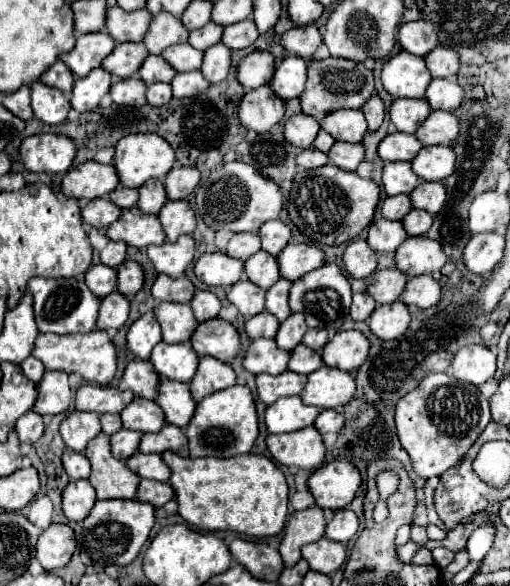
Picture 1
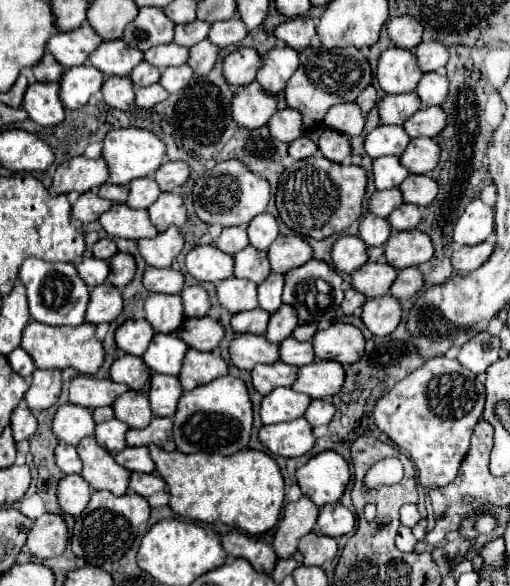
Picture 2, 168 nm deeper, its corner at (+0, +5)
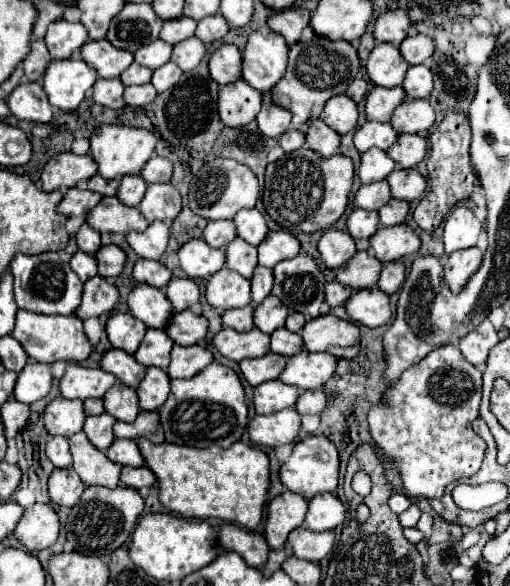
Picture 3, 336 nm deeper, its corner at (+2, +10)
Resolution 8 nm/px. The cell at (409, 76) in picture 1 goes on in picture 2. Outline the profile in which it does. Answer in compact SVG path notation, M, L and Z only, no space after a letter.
M391 46L379 58L377 80L387 94L415 92L421 76L423 72L417 66L417 58L413 58L413 52L409 50Z

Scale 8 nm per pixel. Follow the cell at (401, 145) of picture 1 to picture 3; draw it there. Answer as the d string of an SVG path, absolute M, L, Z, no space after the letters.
M367 121L363 127L357 129L357 133L353 137L353 143L355 143L359 153L365 153L371 147L387 151L395 143L395 139L397 139L397 133L391 127L391 123Z

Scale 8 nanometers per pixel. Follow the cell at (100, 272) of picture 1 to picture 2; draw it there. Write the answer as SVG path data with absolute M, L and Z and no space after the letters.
M83 258L77 264L77 272L81 276L81 280L85 280L85 284L89 288L95 288L99 284L103 284L109 276L109 262L107 260L99 260L99 258Z

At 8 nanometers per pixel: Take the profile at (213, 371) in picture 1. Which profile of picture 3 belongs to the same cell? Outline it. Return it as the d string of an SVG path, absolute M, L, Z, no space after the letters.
M175 345L171 351L171 363L167 375L171 379L189 379L195 373L203 371L213 361L213 355L201 345Z

